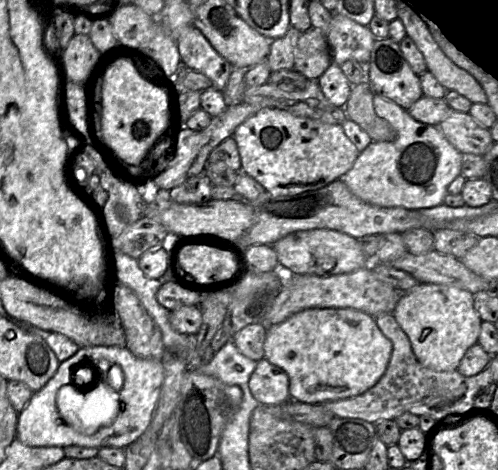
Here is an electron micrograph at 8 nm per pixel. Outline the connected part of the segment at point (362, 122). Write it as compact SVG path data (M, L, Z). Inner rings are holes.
M369 82L352 85L350 97L344 107L347 118L356 122L372 141L395 141L397 131L376 113L373 104L374 95Z

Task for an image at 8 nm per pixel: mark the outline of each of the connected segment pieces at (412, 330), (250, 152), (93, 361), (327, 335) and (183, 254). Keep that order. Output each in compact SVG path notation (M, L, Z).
M444 284L416 285L405 292L392 314L408 336L417 360L436 371L457 370L467 349L478 342L482 323L474 307L474 294Z
M266 107L245 120L234 131L241 158L241 172L254 178L273 195L299 195L318 190L348 172L360 152L345 134L342 125L294 116L286 110Z
M126 346L81 347L72 357L59 363L54 376L43 388L33 393L28 404L18 413L16 438L29 447L61 447L62 449L66 446L126 448L148 429L160 397L164 376L165 368L162 360L140 358L135 356Z
M311 308L298 312L284 322L268 326L264 343L264 356L272 364L282 368L289 377L290 399L302 403L320 404L328 401L346 399L360 395L372 388L385 373L392 355L392 342L382 333L376 324L375 318L365 312L352 308Z
M187 245L179 253L179 263L198 283L229 278L235 271L234 255L207 245Z

